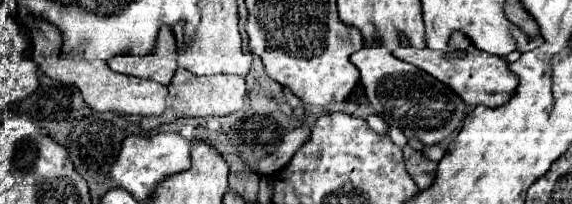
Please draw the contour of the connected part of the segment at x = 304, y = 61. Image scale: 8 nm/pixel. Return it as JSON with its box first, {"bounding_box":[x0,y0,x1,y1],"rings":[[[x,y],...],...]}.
{"bounding_box":[254,36,360,106],"rings":[[[338,36],[338,40],[330,40],[330,46],[320,56],[290,56],[290,52],[278,52],[278,48],[254,48],[264,62],[264,68],[272,80],[286,86],[296,94],[304,104],[328,106],[332,102],[342,102],[348,98],[356,82],[360,80],[358,68],[350,62],[350,54],[354,46],[348,36]]]}

